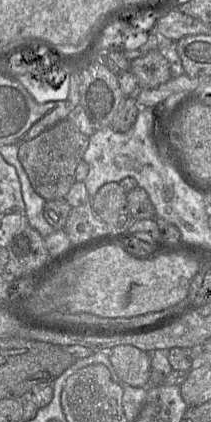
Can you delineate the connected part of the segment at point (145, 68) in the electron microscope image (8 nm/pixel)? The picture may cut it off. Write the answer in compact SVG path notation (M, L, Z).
M152 50L130 60L130 71L136 76L139 88L154 88L172 78L164 50Z

